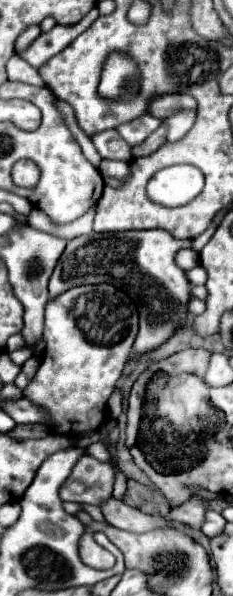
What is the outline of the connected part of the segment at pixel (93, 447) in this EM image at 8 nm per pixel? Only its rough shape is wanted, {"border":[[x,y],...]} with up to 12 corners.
{"border":[[104,442],[86,448],[100,462],[112,462],[110,448]]}

